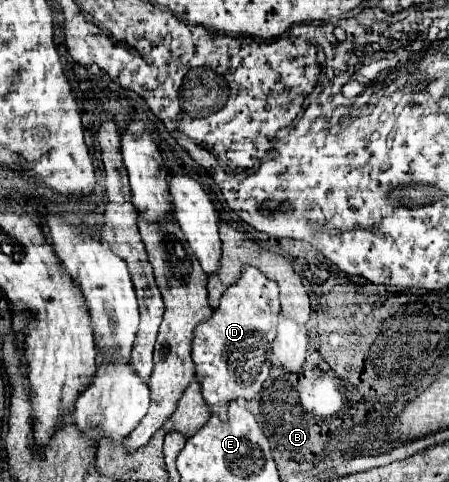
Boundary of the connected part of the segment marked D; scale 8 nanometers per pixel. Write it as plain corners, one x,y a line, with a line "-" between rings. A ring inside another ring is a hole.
244,264
240,278
224,290
212,316
196,326
192,340
196,376
202,386
204,400
220,418
226,416
230,400
254,398
268,378
272,366
270,348
276,336
278,314
280,302
276,282
266,278
256,266

